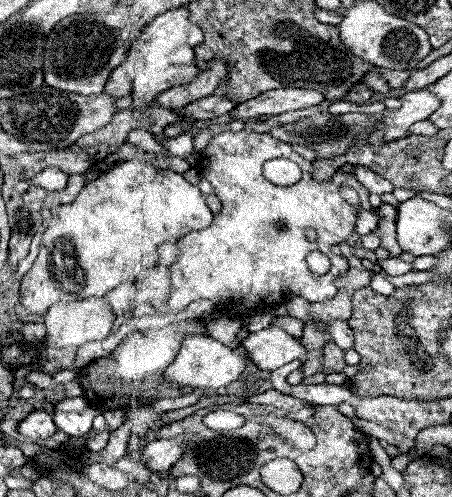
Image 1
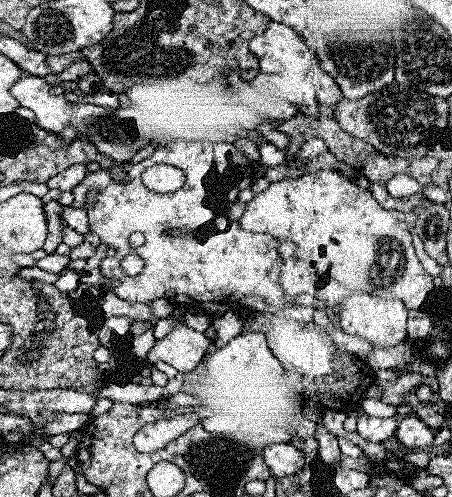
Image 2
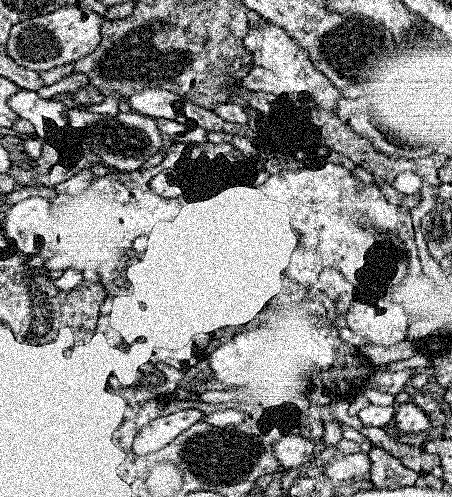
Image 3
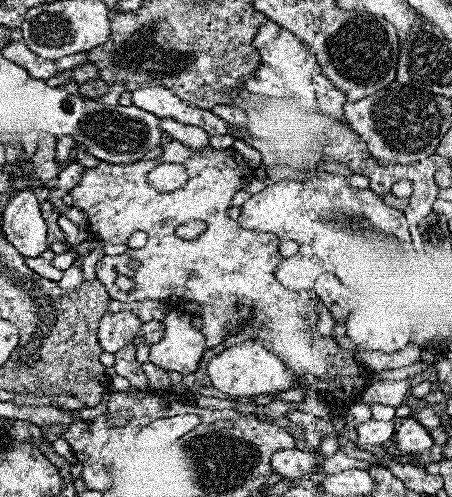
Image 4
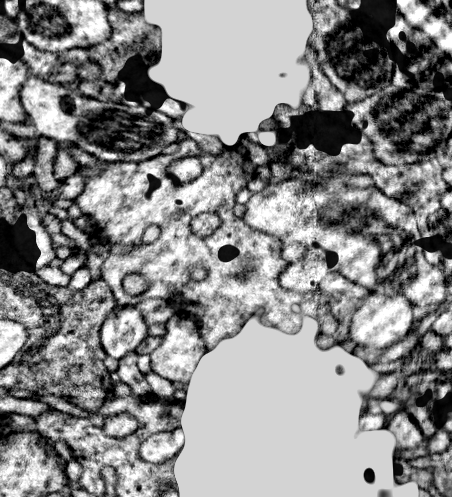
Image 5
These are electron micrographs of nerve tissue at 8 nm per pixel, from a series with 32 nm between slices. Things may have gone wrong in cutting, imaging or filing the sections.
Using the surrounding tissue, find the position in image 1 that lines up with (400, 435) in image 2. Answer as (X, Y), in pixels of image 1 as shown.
(51, 428)

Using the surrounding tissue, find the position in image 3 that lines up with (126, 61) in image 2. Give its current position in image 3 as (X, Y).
(120, 68)

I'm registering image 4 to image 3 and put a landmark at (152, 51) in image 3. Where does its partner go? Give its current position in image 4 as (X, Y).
(156, 48)

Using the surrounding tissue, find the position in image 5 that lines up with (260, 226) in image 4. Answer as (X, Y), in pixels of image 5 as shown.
(264, 228)

